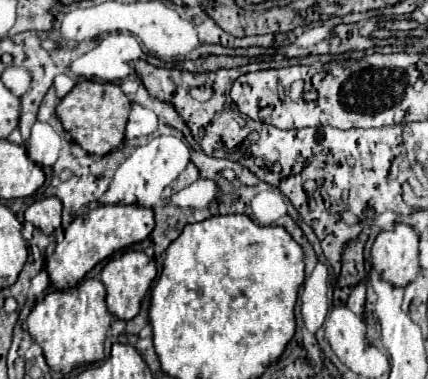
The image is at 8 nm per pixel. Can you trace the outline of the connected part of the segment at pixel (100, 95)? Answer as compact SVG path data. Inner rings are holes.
M82 80L70 90L70 94L60 100L56 114L62 120L64 130L72 136L72 140L76 140L88 154L104 156L116 150L124 138L126 120L130 114L130 100L114 82Z

